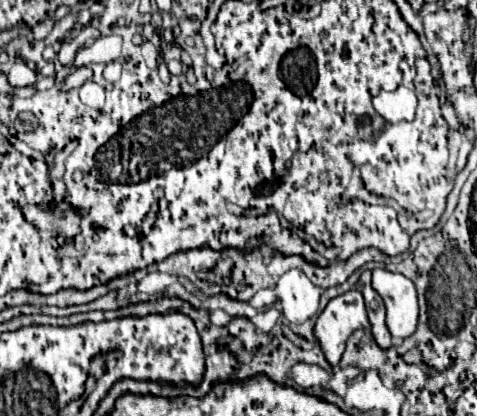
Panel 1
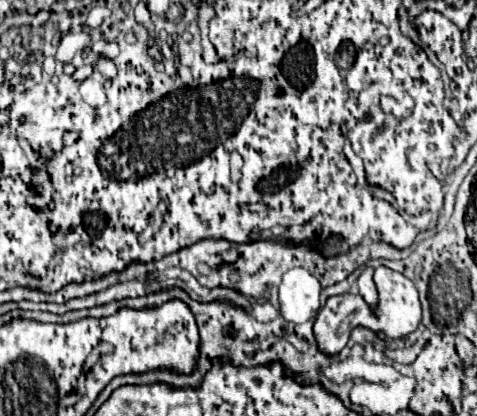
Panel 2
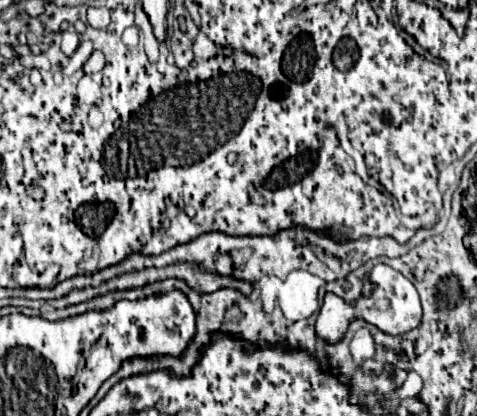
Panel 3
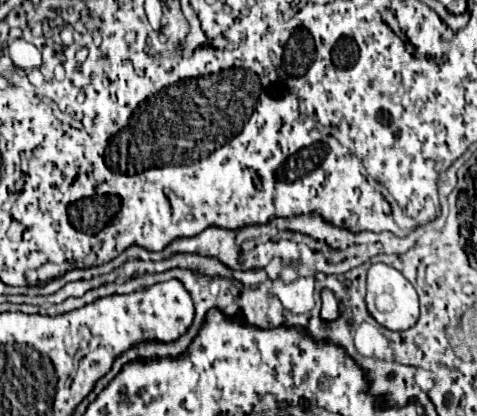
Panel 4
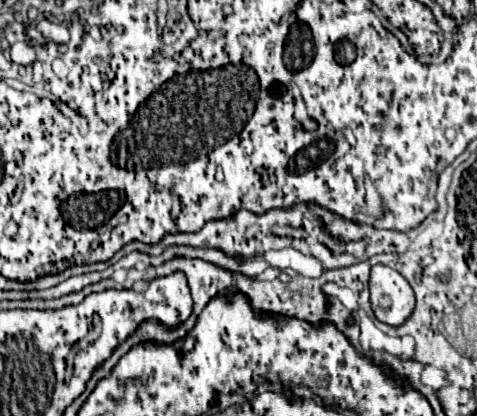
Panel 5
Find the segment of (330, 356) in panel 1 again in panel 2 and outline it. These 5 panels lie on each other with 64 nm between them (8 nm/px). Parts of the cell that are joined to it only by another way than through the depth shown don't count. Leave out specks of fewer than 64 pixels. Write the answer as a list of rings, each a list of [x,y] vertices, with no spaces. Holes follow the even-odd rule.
[[[378,266],[374,270],[374,282],[378,288],[376,308],[368,306],[360,294],[350,294],[350,292],[342,296],[330,296],[324,308],[320,308],[316,322],[314,322],[314,336],[322,352],[338,354],[346,346],[346,340],[354,326],[366,326],[374,332],[384,332],[386,338],[404,338],[406,334],[418,328],[422,320],[422,310],[420,310],[416,286],[400,272],[394,272],[386,266]]]

